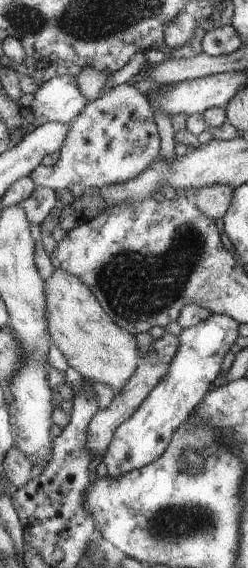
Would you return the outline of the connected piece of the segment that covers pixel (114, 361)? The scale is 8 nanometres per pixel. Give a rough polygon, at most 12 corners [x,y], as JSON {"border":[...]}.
{"border":[[78,276],[45,279],[51,342],[116,395],[141,365],[135,335]]}

